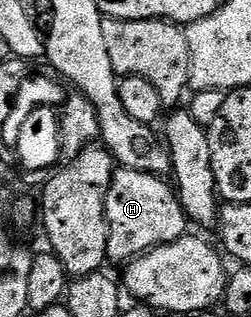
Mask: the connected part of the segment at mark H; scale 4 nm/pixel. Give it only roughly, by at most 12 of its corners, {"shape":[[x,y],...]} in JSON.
{"shape":[[115,169],[106,257],[129,264],[185,238],[165,177]]}

